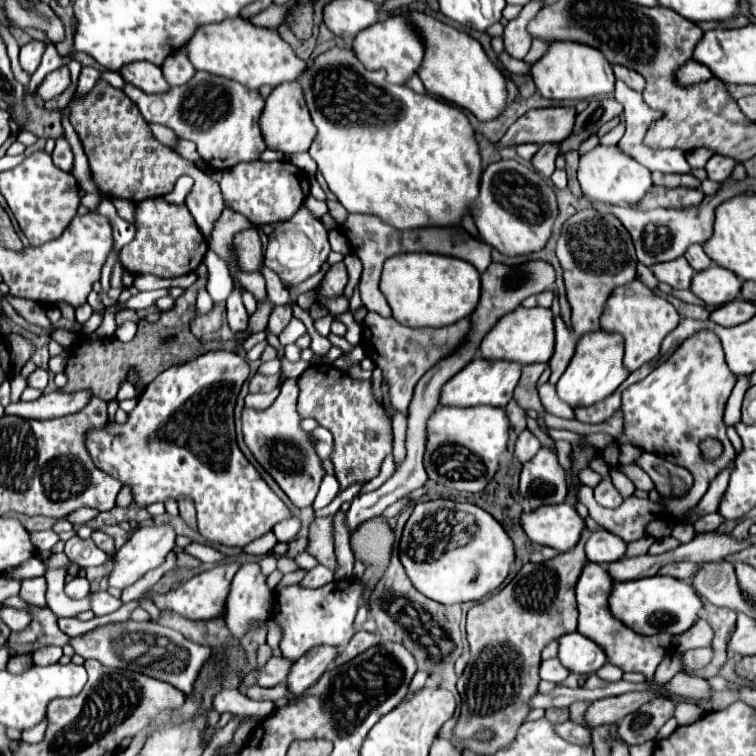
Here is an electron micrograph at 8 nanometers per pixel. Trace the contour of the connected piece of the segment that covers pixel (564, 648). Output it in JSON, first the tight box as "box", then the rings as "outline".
{"box":[559,632,607,674],"outline":[[[571,632],[559,638],[559,660],[569,672],[595,674],[607,664],[607,654],[591,638]]]}

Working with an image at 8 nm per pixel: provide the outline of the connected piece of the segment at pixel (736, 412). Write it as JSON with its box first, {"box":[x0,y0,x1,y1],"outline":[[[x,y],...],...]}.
{"box":[723,376,749,426],"outline":[[[739,376],[737,384],[727,400],[725,412],[723,412],[723,422],[727,426],[733,426],[737,420],[741,420],[741,400],[743,400],[743,394],[747,388],[749,388],[749,376]]]}

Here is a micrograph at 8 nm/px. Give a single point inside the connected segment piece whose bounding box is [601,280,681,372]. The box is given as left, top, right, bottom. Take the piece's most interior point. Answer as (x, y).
(643, 318)

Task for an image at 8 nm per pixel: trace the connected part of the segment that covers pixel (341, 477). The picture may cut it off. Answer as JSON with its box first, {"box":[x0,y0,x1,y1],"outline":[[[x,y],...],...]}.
{"box":[297,364,393,490],"outline":[[[331,364],[309,366],[297,380],[299,384],[299,414],[315,418],[321,426],[333,432],[335,476],[345,490],[353,482],[367,482],[379,474],[383,458],[393,450],[393,434],[385,410],[375,402],[369,380],[355,380]]]}

